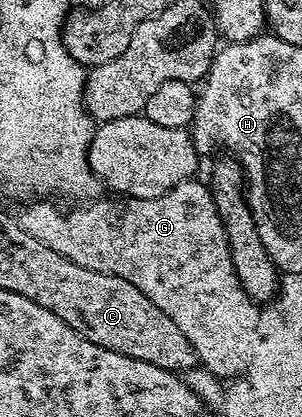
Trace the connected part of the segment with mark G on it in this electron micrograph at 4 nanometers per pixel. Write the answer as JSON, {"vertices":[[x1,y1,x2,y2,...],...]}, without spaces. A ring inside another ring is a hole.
{"vertices":[[206,182,179,183,169,193,152,199,130,197,96,198,94,201,75,205,72,211,58,211,51,201,31,201,17,222,29,237,37,237,41,245,49,245,53,253,61,253,69,261,97,273,116,275,129,285,139,287,161,313,165,313,185,333,189,345,193,345,195,358,206,370,223,381,242,376,251,359,251,350,258,335,257,321,260,308,241,289,237,269,233,269,233,257,229,253,229,241,225,225,218,215,217,205]]}

